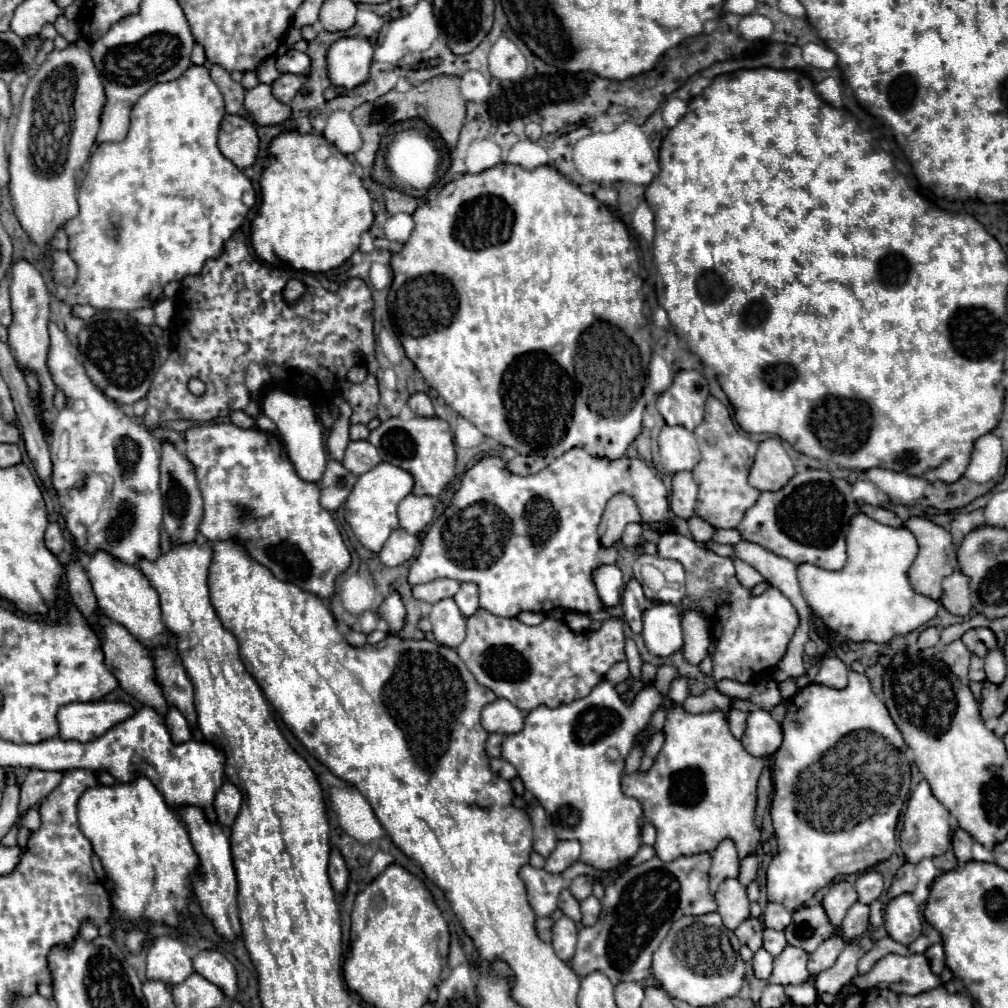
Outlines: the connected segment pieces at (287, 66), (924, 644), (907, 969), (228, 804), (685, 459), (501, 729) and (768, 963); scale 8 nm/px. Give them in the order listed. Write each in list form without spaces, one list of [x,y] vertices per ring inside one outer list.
[[[289,50],[285,56],[277,58],[277,68],[281,72],[291,72],[291,74],[307,74],[307,70],[311,68],[311,60],[305,52],[297,52],[297,50]]]
[[[925,628],[919,636],[919,648],[933,648],[937,646],[939,642],[939,634],[941,634],[941,628]]]
[[[889,954],[881,958],[867,974],[857,974],[851,984],[859,992],[869,988],[887,988],[897,994],[917,996],[941,986],[943,982],[937,974],[931,972],[925,954]]]
[[[225,780],[223,786],[215,792],[215,800],[213,800],[217,822],[221,826],[225,826],[225,828],[233,826],[235,816],[237,816],[237,812],[241,808],[241,802],[243,802],[243,796],[237,790],[237,786],[231,784],[229,780]]]
[[[663,426],[659,434],[659,456],[667,472],[693,470],[699,456],[699,444],[693,432],[681,426]]]
[[[495,700],[483,708],[481,724],[487,732],[499,734],[515,734],[521,732],[525,720],[525,712],[517,706],[509,704],[509,700]]]
[[[761,948],[753,956],[753,972],[755,972],[757,978],[767,980],[769,974],[771,974],[771,970],[773,970],[773,956],[765,948]]]

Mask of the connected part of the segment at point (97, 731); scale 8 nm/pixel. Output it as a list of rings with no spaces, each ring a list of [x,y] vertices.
[[[99,700],[93,704],[67,704],[59,710],[59,736],[63,740],[91,742],[103,736],[115,724],[131,718],[135,708],[127,702]]]

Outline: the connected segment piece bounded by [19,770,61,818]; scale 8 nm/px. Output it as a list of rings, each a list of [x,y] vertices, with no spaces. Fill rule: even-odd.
[[[29,770],[27,778],[21,784],[21,800],[19,800],[19,818],[31,810],[41,798],[45,798],[53,788],[61,782],[61,772],[43,772],[43,770]]]

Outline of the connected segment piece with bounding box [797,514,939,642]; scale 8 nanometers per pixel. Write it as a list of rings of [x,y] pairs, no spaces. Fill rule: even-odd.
[[[855,514],[849,532],[847,532],[847,564],[839,572],[821,570],[813,564],[799,566],[799,584],[803,598],[813,608],[817,616],[823,618],[825,626],[839,634],[843,640],[849,642],[889,642],[895,634],[909,634],[911,630],[919,628],[921,624],[929,622],[935,614],[939,604],[927,596],[917,594],[909,584],[909,566],[913,564],[919,552],[919,544],[915,536],[907,528],[891,528],[885,524],[875,522],[865,514]]]

